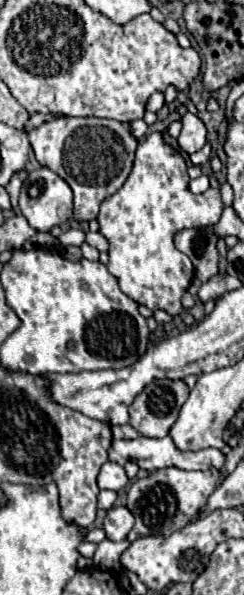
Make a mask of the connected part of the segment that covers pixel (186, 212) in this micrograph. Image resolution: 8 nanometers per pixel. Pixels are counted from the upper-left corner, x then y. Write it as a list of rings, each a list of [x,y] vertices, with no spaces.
[[[152,132],[150,136],[146,136],[138,142],[134,166],[132,166],[128,180],[116,194],[112,194],[108,200],[104,200],[104,204],[100,206],[100,216],[98,216],[100,232],[110,242],[108,272],[112,276],[116,276],[122,292],[126,296],[130,296],[132,300],[136,300],[138,304],[144,304],[146,308],[150,308],[150,310],[160,308],[160,310],[168,312],[170,316],[178,316],[184,312],[180,298],[186,292],[186,288],[194,276],[192,262],[180,250],[176,250],[174,236],[186,228],[202,228],[202,226],[216,224],[220,220],[222,208],[224,208],[218,188],[210,188],[204,194],[192,194],[188,190],[188,180],[190,178],[186,172],[186,162],[180,156],[180,152],[174,150],[172,146],[168,146],[160,132]]]

